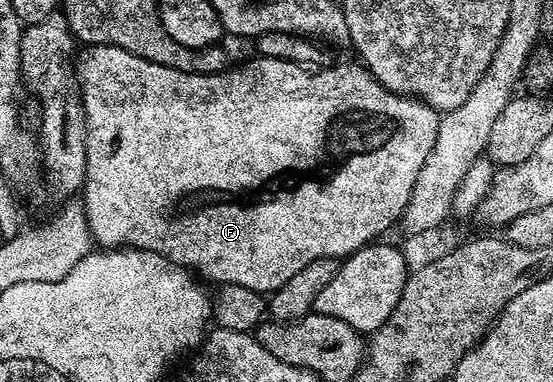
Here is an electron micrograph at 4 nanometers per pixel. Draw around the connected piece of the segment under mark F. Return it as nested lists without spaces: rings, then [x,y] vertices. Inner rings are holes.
[[[95,45],[95,46],[92,46],[92,47],[89,47],[89,48],[86,48],[86,49],[85,49],[85,50],[84,50],[84,51],[85,51],[85,52],[86,52],[86,53],[85,53],[85,54],[83,54],[83,55],[82,55],[82,57],[81,57],[81,62],[79,62],[79,63],[78,63],[78,65],[75,65],[75,78],[76,78],[76,83],[77,83],[77,85],[78,85],[78,86],[79,86],[79,96],[80,96],[80,98],[81,98],[81,103],[82,103],[82,107],[83,107],[83,109],[84,109],[84,110],[85,110],[85,133],[86,133],[86,173],[85,173],[85,181],[84,181],[84,186],[83,186],[83,204],[84,204],[84,207],[85,207],[85,214],[86,214],[86,215],[87,215],[87,223],[88,223],[88,224],[89,224],[89,231],[90,231],[90,234],[91,234],[91,237],[92,237],[92,240],[93,240],[93,241],[94,241],[94,242],[96,242],[96,244],[97,244],[97,241],[98,241],[98,243],[99,243],[99,244],[101,244],[101,245],[98,245],[98,246],[101,246],[101,247],[104,247],[104,248],[105,248],[105,249],[120,249],[120,248],[122,248],[122,247],[128,247],[128,248],[130,248],[130,249],[146,249],[146,250],[147,250],[147,251],[151,251],[151,252],[152,252],[152,253],[157,253],[157,254],[158,254],[158,256],[160,256],[160,257],[165,257],[165,258],[167,258],[167,260],[169,260],[169,261],[171,261],[171,262],[173,262],[173,264],[174,264],[174,265],[176,265],[176,266],[178,266],[178,267],[184,267],[184,268],[185,268],[185,269],[186,269],[186,270],[189,270],[189,271],[192,271],[192,272],[193,272],[193,273],[194,273],[194,274],[196,274],[196,276],[197,276],[197,277],[198,277],[198,278],[201,278],[201,277],[206,277],[206,279],[207,279],[207,280],[209,280],[209,281],[217,281],[217,282],[216,282],[216,284],[217,284],[217,285],[218,285],[218,286],[223,286],[223,285],[238,285],[238,286],[239,286],[239,287],[251,287],[251,291],[255,291],[255,292],[256,292],[256,293],[260,293],[260,294],[262,294],[262,295],[272,295],[272,294],[273,294],[273,293],[274,293],[274,291],[275,291],[275,290],[277,290],[277,289],[278,289],[278,288],[279,288],[279,287],[283,287],[283,283],[287,283],[287,279],[291,279],[291,275],[295,275],[295,274],[297,274],[297,273],[298,273],[298,271],[303,271],[303,267],[307,267],[307,263],[315,263],[315,259],[323,259],[323,258],[324,258],[324,257],[336,257],[336,258],[338,258],[338,259],[344,259],[344,258],[346,258],[346,257],[348,257],[348,256],[349,256],[349,254],[351,254],[351,253],[353,253],[353,252],[355,252],[355,251],[356,251],[356,250],[357,250],[357,249],[362,249],[362,247],[363,247],[363,246],[364,246],[364,245],[367,245],[367,244],[370,244],[370,243],[373,243],[373,242],[376,242],[376,241],[377,241],[377,240],[378,240],[378,238],[380,238],[380,237],[377,237],[377,236],[379,236],[379,235],[380,235],[380,233],[385,233],[385,232],[387,232],[387,231],[388,231],[388,229],[389,229],[389,228],[391,228],[391,227],[392,227],[392,225],[393,225],[393,224],[395,224],[395,223],[396,223],[396,221],[397,221],[397,224],[398,224],[398,222],[400,222],[400,221],[401,221],[401,220],[402,220],[402,217],[403,217],[403,214],[404,214],[404,211],[405,211],[405,208],[406,208],[406,207],[407,207],[407,203],[408,203],[408,202],[409,202],[409,200],[410,200],[410,199],[411,199],[411,191],[412,191],[412,190],[413,190],[413,188],[414,188],[414,187],[415,187],[415,179],[419,179],[419,171],[423,171],[423,163],[427,163],[427,155],[431,155],[431,147],[435,147],[435,135],[436,135],[436,134],[437,134],[437,132],[438,132],[438,131],[439,131],[439,123],[440,123],[440,122],[441,122],[441,117],[440,117],[440,116],[439,116],[439,113],[438,113],[438,112],[437,112],[437,111],[436,111],[436,110],[435,110],[435,109],[433,109],[433,108],[432,108],[432,107],[431,107],[431,106],[429,106],[429,105],[426,105],[426,104],[425,104],[425,103],[424,103],[424,102],[423,102],[423,101],[422,101],[422,100],[420,100],[420,99],[418,99],[418,98],[415,98],[415,97],[413,97],[413,96],[402,96],[402,95],[401,95],[401,94],[399,94],[399,93],[393,93],[393,92],[392,92],[392,91],[390,91],[390,90],[387,90],[387,89],[385,89],[385,88],[384,88],[384,86],[382,86],[382,85],[381,85],[381,84],[380,84],[380,82],[378,82],[378,81],[377,81],[377,80],[376,80],[376,78],[374,78],[374,77],[373,77],[373,76],[372,76],[372,74],[370,74],[370,73],[369,73],[369,71],[368,71],[368,70],[367,70],[367,69],[366,69],[366,67],[365,67],[365,65],[363,65],[363,64],[361,64],[361,63],[356,63],[356,65],[333,65],[333,66],[331,66],[331,67],[330,67],[330,69],[325,69],[325,68],[326,68],[326,67],[321,67],[321,68],[318,68],[318,69],[317,69],[317,70],[316,70],[316,71],[310,71],[310,70],[309,70],[309,69],[308,69],[308,68],[306,68],[306,66],[304,66],[304,65],[296,65],[296,64],[295,64],[295,63],[291,63],[291,62],[290,62],[290,61],[284,61],[284,60],[283,60],[283,59],[271,59],[271,58],[270,58],[270,57],[263,57],[263,56],[260,56],[260,55],[257,55],[257,56],[254,56],[254,58],[255,58],[255,59],[254,59],[254,61],[249,61],[249,60],[246,60],[246,61],[245,61],[245,62],[244,62],[244,63],[241,63],[241,64],[245,64],[245,63],[246,63],[246,65],[241,65],[241,66],[239,66],[239,67],[238,67],[238,69],[233,69],[233,68],[230,68],[230,69],[229,69],[229,70],[228,70],[228,71],[226,71],[226,72],[223,72],[223,73],[188,73],[188,72],[187,72],[187,71],[179,71],[179,70],[178,70],[178,69],[176,69],[176,68],[175,68],[175,67],[163,67],[163,66],[162,66],[162,65],[160,65],[160,64],[159,64],[159,63],[151,63],[151,62],[150,62],[150,61],[148,61],[148,60],[147,60],[147,59],[143,59],[143,58],[142,58],[142,57],[140,57],[140,56],[139,56],[139,55],[131,55],[131,51],[123,51],[123,50],[122,50],[122,49],[120,49],[120,48],[119,48],[119,47],[115,47],[115,46],[114,46],[114,45]]]

